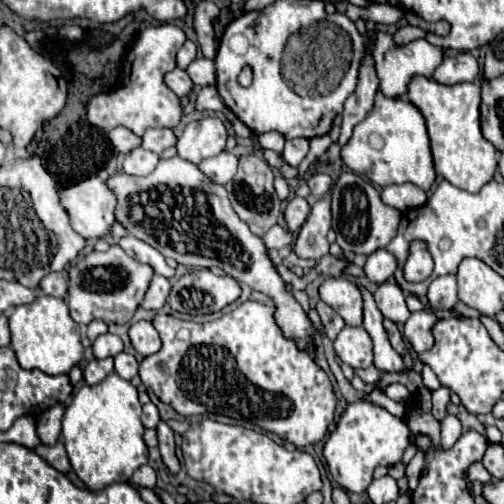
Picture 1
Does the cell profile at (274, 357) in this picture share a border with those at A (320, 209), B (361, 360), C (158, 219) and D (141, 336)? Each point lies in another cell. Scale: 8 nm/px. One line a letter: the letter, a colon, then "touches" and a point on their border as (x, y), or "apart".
A: apart
B: apart
C: touches (286, 336)
D: touches (159, 339)

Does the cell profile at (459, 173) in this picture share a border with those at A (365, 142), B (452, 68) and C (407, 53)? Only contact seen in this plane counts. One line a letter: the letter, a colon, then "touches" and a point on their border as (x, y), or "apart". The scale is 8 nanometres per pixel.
A: touches (427, 133)
B: touches (453, 84)
C: touches (413, 78)

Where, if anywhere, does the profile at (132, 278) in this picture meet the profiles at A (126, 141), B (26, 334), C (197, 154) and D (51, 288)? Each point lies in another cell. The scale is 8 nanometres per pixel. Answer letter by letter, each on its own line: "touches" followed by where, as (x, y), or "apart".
A: apart
B: touches (71, 316)
C: apart
D: touches (67, 285)

